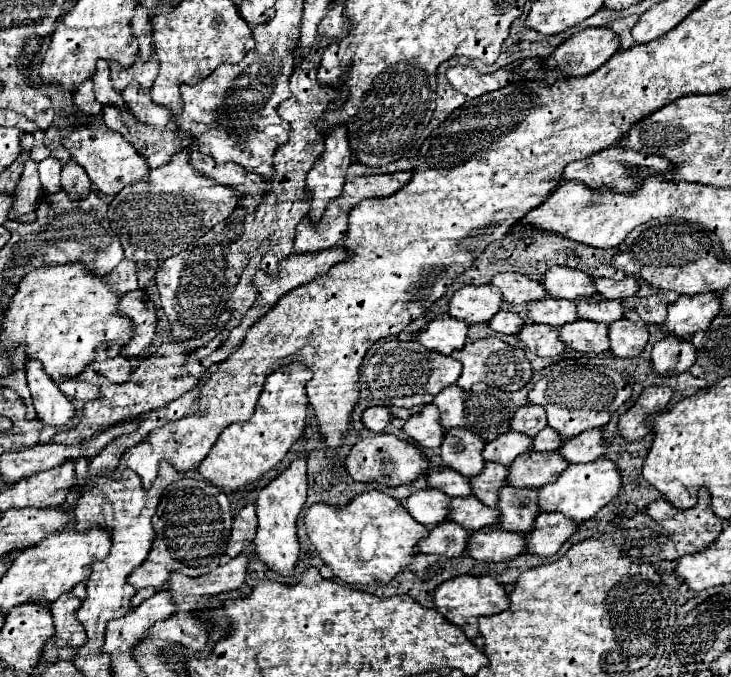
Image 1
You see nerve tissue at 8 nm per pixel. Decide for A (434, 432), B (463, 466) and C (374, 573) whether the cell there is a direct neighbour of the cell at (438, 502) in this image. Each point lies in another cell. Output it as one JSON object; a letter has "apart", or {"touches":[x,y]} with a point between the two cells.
{"A":"apart","B":"apart","C":{"touches":[414,518]}}

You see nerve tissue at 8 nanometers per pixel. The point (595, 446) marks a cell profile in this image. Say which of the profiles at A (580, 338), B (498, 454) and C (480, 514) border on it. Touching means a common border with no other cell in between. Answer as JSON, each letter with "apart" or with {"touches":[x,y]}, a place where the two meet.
{"A":"apart","B":"apart","C":"apart"}

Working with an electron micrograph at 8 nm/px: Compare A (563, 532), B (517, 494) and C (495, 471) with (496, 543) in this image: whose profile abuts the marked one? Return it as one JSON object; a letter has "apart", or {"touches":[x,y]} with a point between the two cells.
{"A":{"touches":[526,542]},"B":{"touches":[511,530]},"C":"apart"}

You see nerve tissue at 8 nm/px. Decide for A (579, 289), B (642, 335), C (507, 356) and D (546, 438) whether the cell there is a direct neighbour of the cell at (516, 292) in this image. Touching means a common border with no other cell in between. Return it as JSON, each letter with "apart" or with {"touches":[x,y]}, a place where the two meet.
{"A":{"touches":[544,288]},"B":"apart","C":"apart","D":"apart"}

